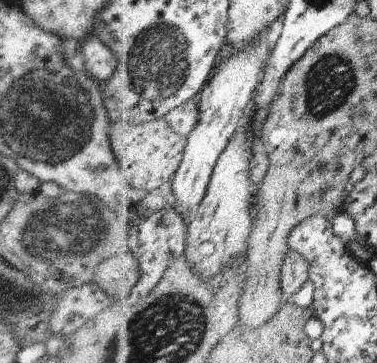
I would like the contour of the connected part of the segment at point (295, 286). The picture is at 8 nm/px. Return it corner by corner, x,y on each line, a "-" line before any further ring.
291,250
283,267
281,282
285,295
299,295
304,286
311,280
311,262
296,250

